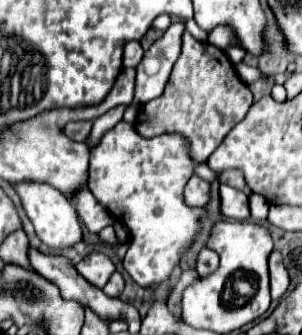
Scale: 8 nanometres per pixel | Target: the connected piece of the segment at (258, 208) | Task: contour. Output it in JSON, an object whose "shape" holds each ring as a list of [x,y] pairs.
{"shape":[[[251,194],[249,196],[249,206],[251,206],[251,220],[255,222],[265,222],[267,214],[269,214],[269,204],[263,196],[259,194]]]}

